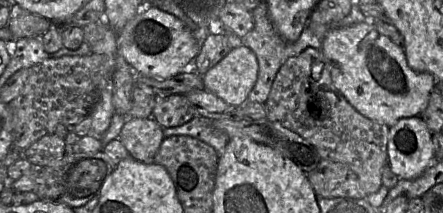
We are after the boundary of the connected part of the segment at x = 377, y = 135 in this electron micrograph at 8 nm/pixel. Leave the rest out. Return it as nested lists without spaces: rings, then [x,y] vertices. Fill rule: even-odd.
[[[308,47],[297,56],[289,58],[281,66],[273,81],[265,107],[266,118],[269,121],[279,123],[308,140],[317,149],[321,160],[326,159],[348,165],[357,174],[367,195],[376,193],[380,189],[382,169],[388,164],[387,142],[390,127],[364,117],[346,100],[334,86],[330,65],[320,50]],[[313,99],[319,101],[318,108],[314,107]]]

